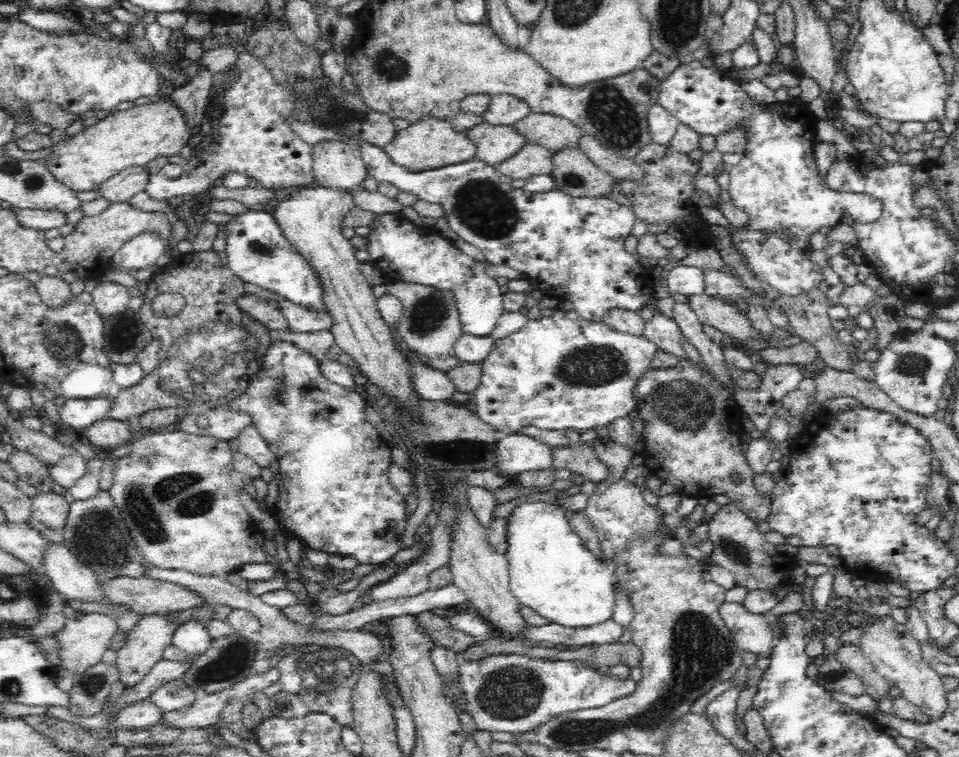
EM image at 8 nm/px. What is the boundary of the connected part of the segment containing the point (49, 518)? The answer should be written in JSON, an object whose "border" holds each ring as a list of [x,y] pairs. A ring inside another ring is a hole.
{"border":[[[53,491],[38,493],[31,498],[31,517],[46,527],[61,531],[69,514],[69,504],[62,495]]]}

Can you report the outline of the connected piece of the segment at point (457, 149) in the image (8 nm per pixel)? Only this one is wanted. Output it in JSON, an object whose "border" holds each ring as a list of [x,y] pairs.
{"border":[[[432,117],[421,118],[409,127],[399,130],[384,149],[389,162],[413,173],[432,171],[435,168],[466,162],[474,157],[475,152],[468,135],[456,132],[450,121]]]}

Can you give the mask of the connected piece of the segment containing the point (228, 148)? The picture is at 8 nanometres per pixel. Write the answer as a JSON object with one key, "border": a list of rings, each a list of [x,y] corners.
{"border":[[[246,51],[239,54],[235,66],[242,74],[225,92],[217,143],[206,143],[199,150],[202,164],[189,173],[183,172],[177,179],[172,180],[159,172],[151,175],[145,191],[154,200],[168,202],[173,196],[207,194],[226,172],[256,178],[258,185],[272,190],[319,186],[313,174],[313,145],[304,142],[288,121],[294,119],[293,103],[285,88],[274,81],[272,73],[259,58]]]}

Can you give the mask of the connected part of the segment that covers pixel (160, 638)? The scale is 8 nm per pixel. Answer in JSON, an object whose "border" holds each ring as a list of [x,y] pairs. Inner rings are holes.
{"border":[[[172,613],[142,615],[139,621],[129,630],[123,647],[117,650],[116,667],[118,667],[118,675],[120,675],[119,682],[124,686],[131,687],[139,683],[142,678],[147,676],[150,669],[163,659],[164,648],[172,645],[172,636],[179,627],[180,619],[178,619],[178,614],[175,614],[177,623],[176,621],[172,623],[168,616],[172,618]]]}

